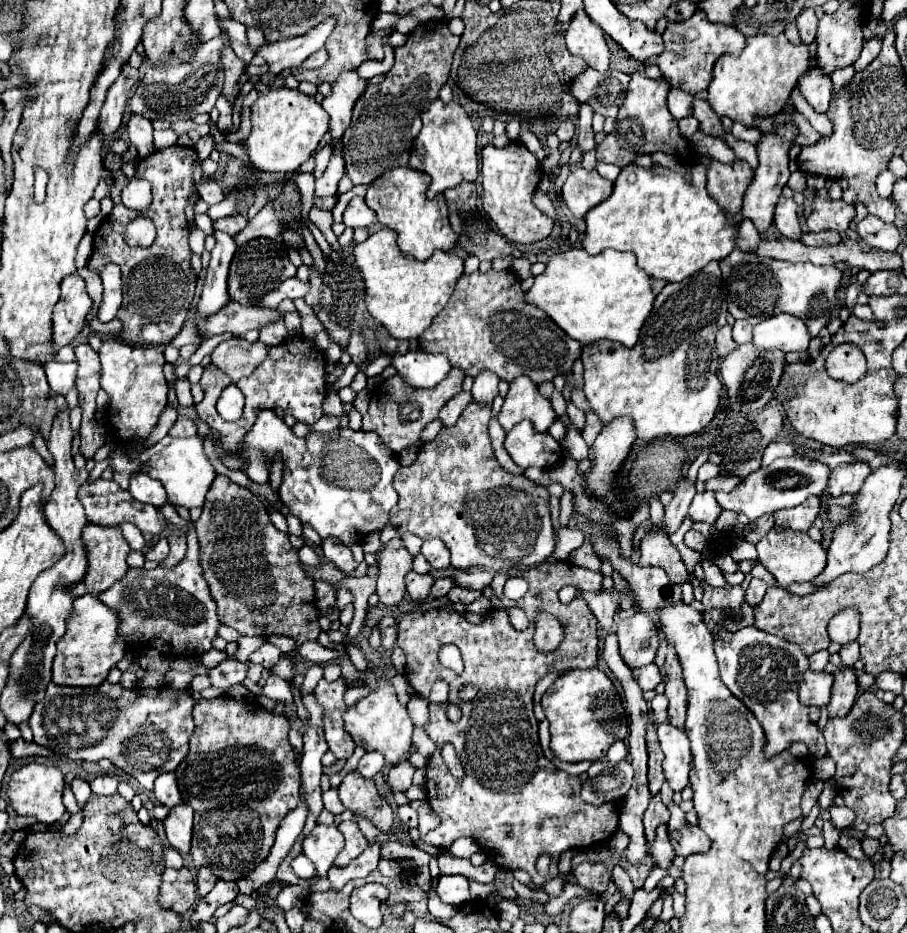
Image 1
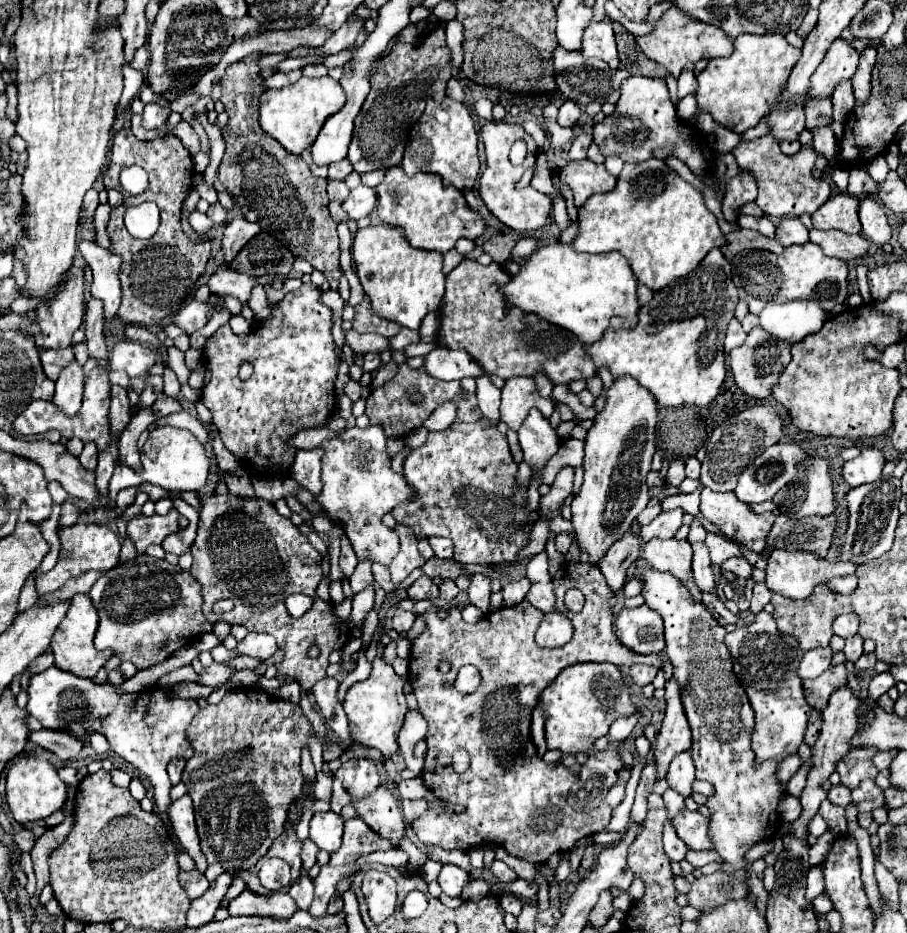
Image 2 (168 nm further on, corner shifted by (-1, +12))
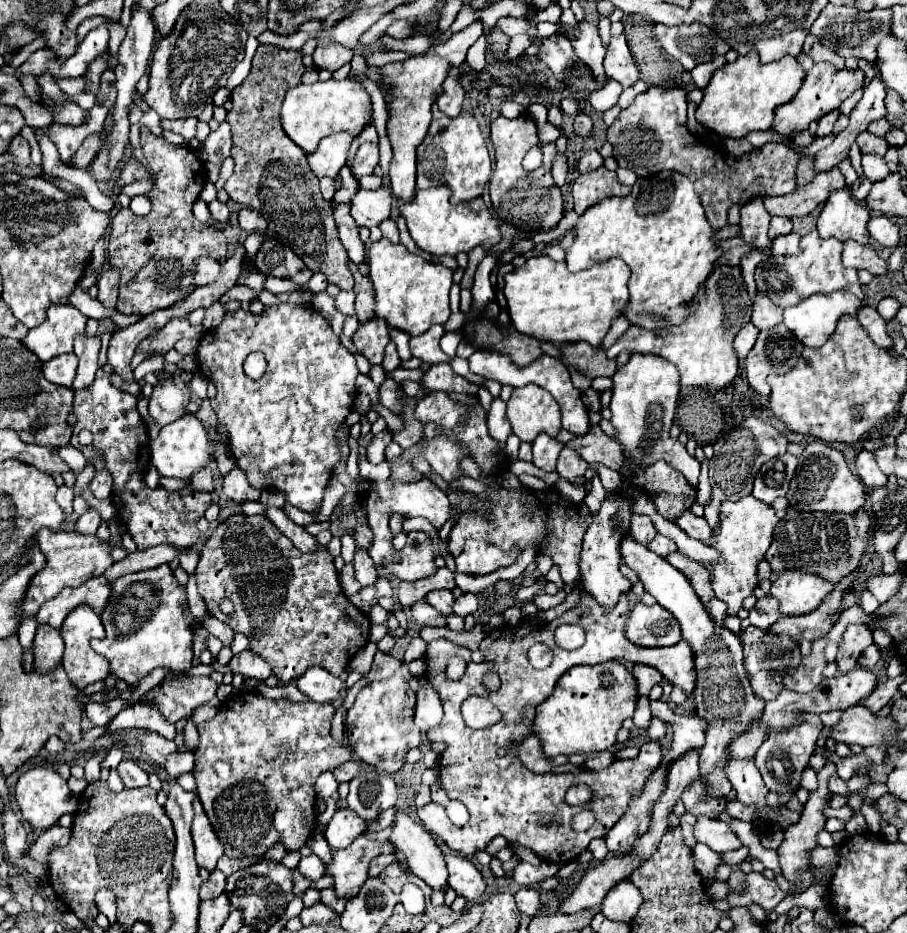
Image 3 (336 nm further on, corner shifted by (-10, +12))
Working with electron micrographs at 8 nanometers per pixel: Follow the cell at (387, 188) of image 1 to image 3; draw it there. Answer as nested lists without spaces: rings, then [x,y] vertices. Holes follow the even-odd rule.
[[[429,187],[417,189],[411,201],[397,199],[395,213],[407,221],[407,229],[417,247],[431,255],[457,255],[461,251],[471,251],[475,245],[497,245],[501,239],[499,223],[487,209],[485,201],[481,197],[475,197],[471,201],[451,205],[449,195],[449,187]]]

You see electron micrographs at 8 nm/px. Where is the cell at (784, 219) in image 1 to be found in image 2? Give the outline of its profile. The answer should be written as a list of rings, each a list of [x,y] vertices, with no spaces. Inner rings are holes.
[[[786,217],[776,227],[776,241],[782,247],[790,247],[794,243],[806,243],[808,241],[808,229],[798,221],[798,217]]]

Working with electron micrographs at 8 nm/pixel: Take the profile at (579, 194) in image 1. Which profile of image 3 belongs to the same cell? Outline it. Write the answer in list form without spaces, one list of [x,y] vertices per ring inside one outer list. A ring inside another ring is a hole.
[[[599,167],[597,171],[583,173],[573,183],[573,199],[575,199],[575,211],[579,215],[585,213],[587,207],[595,205],[597,201],[613,195],[627,195],[631,187],[621,185],[617,181],[615,171],[609,171],[605,167]]]

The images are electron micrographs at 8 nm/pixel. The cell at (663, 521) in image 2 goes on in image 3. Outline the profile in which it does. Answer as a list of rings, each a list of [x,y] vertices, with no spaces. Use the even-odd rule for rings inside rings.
[[[655,535],[655,539],[649,543],[649,549],[653,551],[653,553],[657,553],[657,555],[661,555],[661,557],[665,557],[669,551],[675,551],[677,547],[675,547],[675,543],[669,539],[669,537],[665,537],[665,535]]]

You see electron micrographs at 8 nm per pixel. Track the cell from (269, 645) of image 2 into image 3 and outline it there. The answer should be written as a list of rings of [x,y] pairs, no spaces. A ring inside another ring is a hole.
[[[245,649],[241,653],[237,653],[229,667],[235,671],[235,673],[241,673],[241,675],[247,675],[247,677],[255,677],[255,679],[267,679],[273,669],[269,667],[269,663],[265,663],[265,659],[261,659],[261,655],[257,655],[255,651],[251,649]]]

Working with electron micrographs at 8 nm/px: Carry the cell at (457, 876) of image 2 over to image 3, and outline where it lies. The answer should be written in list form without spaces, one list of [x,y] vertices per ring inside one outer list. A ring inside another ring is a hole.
[[[445,855],[447,869],[449,869],[449,887],[457,891],[457,895],[467,897],[469,901],[479,901],[485,891],[485,881],[477,867],[461,855]]]

